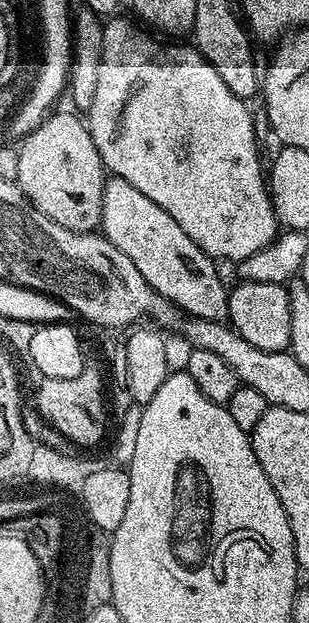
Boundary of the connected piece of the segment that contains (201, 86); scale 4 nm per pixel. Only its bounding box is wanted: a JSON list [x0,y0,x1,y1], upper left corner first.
[86,16,280,264]

